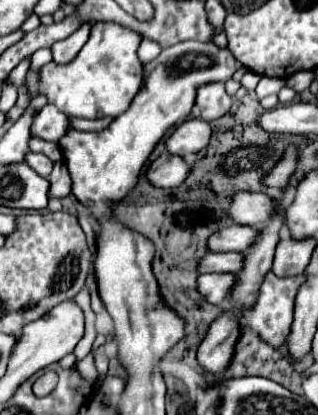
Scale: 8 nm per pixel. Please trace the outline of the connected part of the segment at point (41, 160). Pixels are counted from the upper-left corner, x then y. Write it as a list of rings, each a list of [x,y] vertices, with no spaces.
[[[30,152],[30,154],[26,156],[26,162],[28,162],[40,176],[44,176],[44,178],[48,178],[50,172],[52,172],[52,162],[50,162],[44,154],[34,154],[34,152]]]

